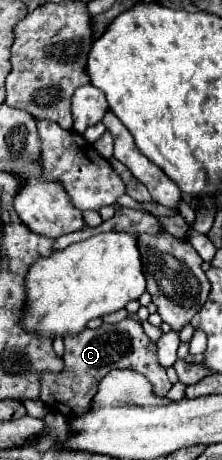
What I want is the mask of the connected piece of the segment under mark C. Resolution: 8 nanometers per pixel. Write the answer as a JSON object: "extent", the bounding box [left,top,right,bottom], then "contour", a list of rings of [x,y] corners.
{"extent":[40,318,172,418],"contour":[[[126,318],[118,324],[102,324],[100,328],[94,330],[86,328],[86,332],[80,332],[78,336],[66,336],[64,346],[66,346],[66,352],[62,356],[64,370],[54,376],[42,376],[40,400],[46,402],[52,410],[64,414],[66,418],[86,412],[98,386],[98,380],[106,376],[106,372],[110,372],[112,368],[134,368],[142,372],[152,382],[154,392],[158,396],[166,396],[168,390],[172,388],[166,370],[158,362],[156,344],[144,334],[142,324],[134,318]]]}

